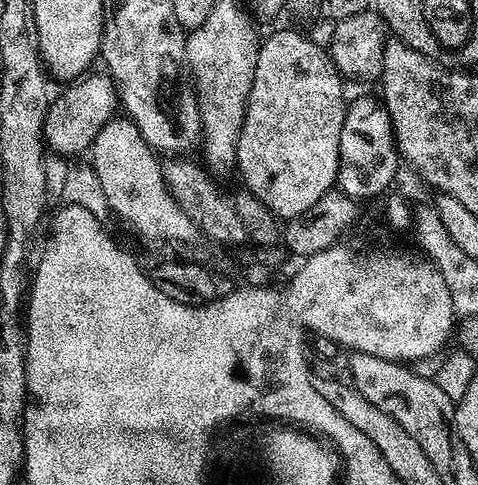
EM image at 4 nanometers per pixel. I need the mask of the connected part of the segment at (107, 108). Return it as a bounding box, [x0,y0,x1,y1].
[44,72,118,156]

